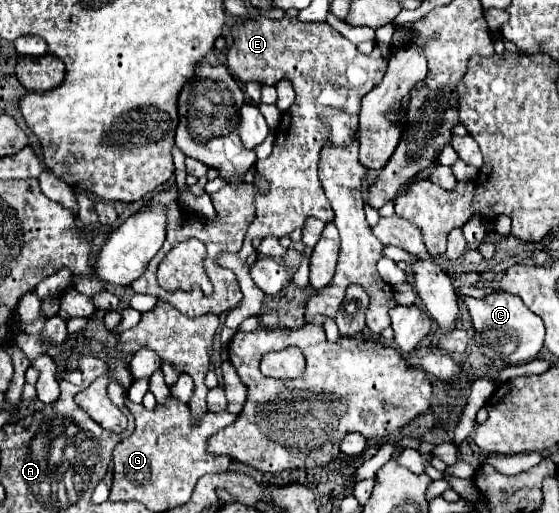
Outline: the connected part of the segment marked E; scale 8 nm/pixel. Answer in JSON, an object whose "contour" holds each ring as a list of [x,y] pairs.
{"contour":[[[249,18],[249,20],[237,20],[235,26],[231,28],[235,44],[227,50],[227,68],[229,72],[239,78],[243,84],[251,80],[259,82],[277,82],[277,80],[291,80],[293,88],[297,92],[297,100],[293,102],[293,108],[287,110],[285,116],[281,116],[281,126],[275,128],[275,144],[273,152],[265,160],[257,160],[255,168],[259,170],[257,174],[267,180],[269,192],[261,194],[255,190],[255,220],[251,222],[243,248],[237,254],[255,254],[253,250],[253,240],[257,236],[283,236],[293,232],[295,228],[301,228],[303,222],[311,216],[323,220],[323,222],[333,222],[335,214],[333,208],[323,192],[323,186],[317,176],[317,164],[319,164],[319,152],[323,146],[349,146],[357,134],[357,120],[359,120],[359,102],[361,98],[373,90],[385,76],[387,70],[387,60],[389,60],[389,46],[385,46],[385,52],[381,46],[375,46],[375,50],[365,56],[361,54],[347,38],[343,38],[337,30],[333,30],[325,22],[299,22],[295,18],[281,18],[281,20],[271,20],[271,18]]]}

